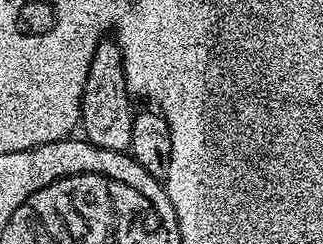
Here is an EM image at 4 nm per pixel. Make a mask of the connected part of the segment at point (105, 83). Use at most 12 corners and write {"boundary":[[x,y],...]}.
{"boundary":[[118,42],[95,47],[81,96],[84,140],[126,152],[135,114]]}

